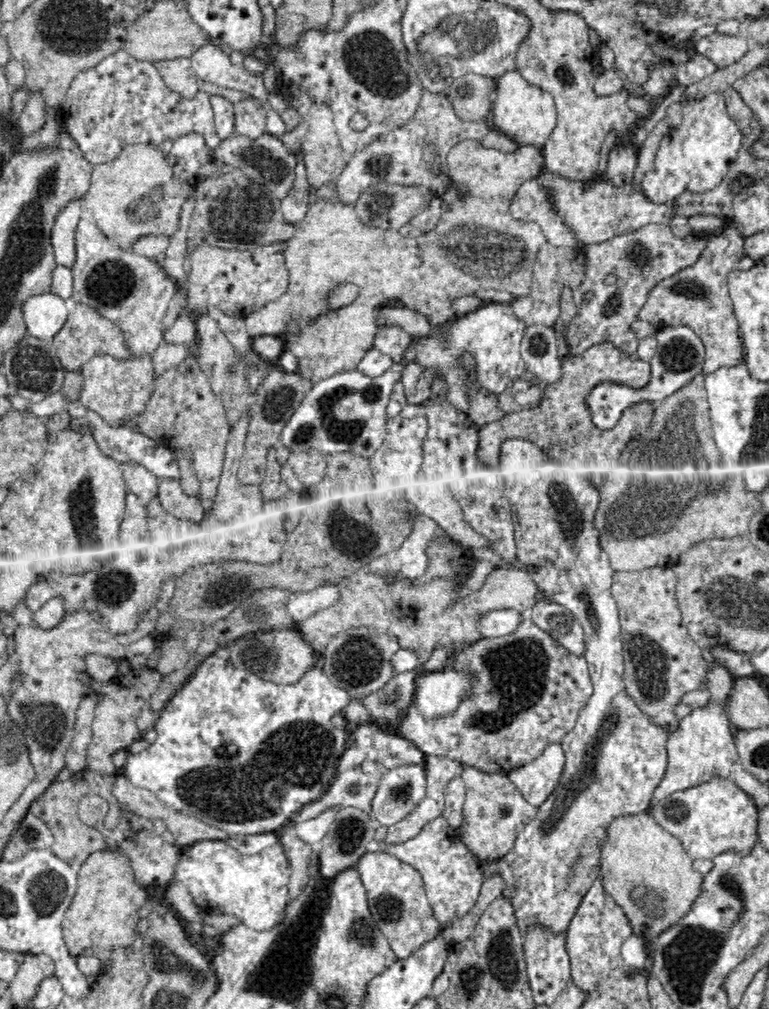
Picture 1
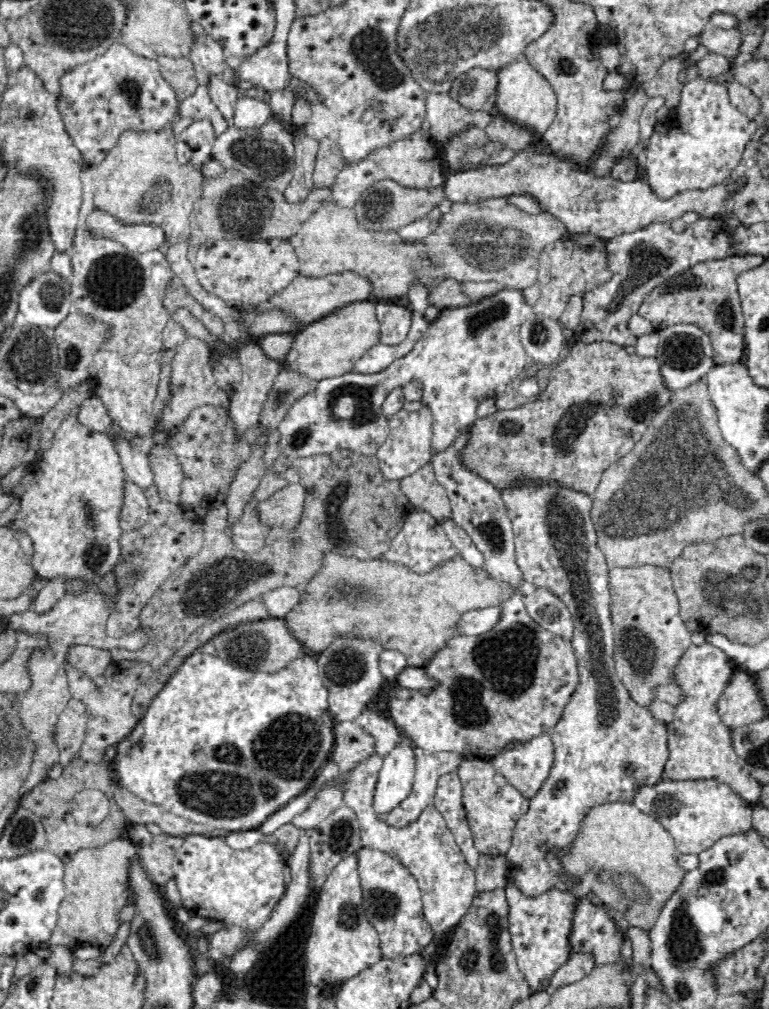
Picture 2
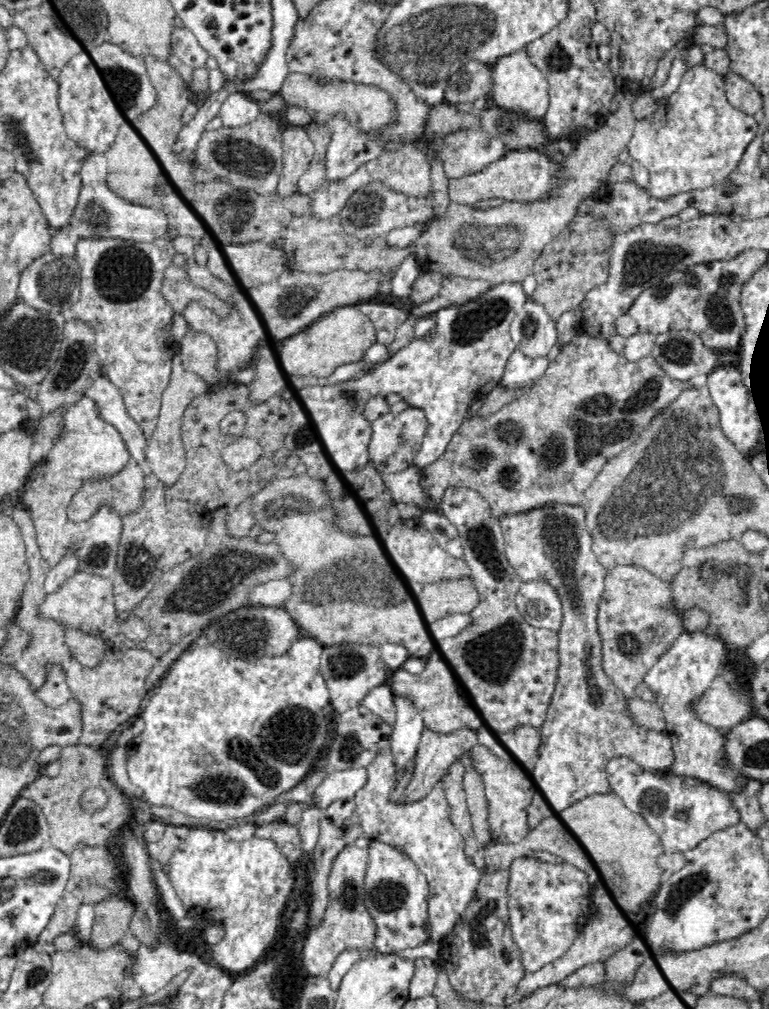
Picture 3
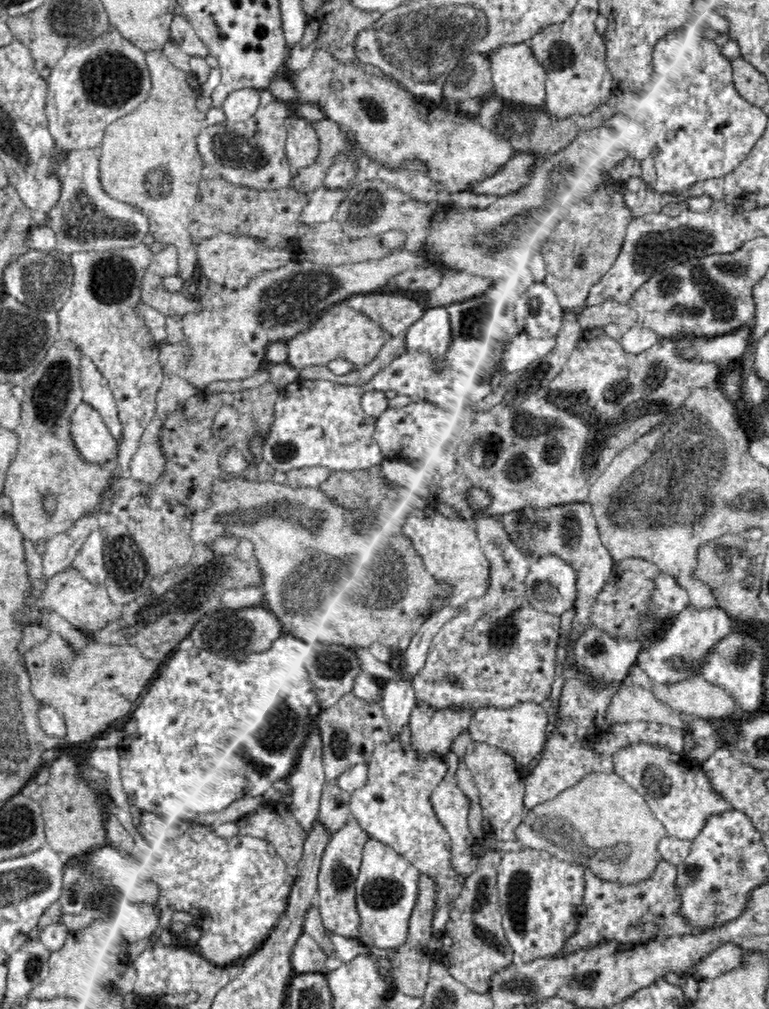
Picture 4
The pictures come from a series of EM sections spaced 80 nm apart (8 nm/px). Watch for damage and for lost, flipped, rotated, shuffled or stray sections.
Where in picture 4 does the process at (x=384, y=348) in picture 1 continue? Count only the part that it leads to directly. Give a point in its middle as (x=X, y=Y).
(x=395, y=309)

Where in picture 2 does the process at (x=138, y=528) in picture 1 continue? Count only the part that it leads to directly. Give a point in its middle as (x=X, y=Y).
(x=135, y=513)

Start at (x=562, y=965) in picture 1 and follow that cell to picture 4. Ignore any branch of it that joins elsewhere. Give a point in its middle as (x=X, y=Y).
(x=542, y=898)

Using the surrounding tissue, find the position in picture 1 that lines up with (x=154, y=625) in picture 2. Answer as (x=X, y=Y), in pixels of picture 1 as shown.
(x=159, y=624)

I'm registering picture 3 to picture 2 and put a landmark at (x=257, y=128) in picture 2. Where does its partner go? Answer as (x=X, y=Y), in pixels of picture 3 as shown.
(x=249, y=133)

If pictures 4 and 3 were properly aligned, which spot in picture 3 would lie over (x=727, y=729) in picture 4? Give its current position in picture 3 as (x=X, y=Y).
(x=719, y=737)

